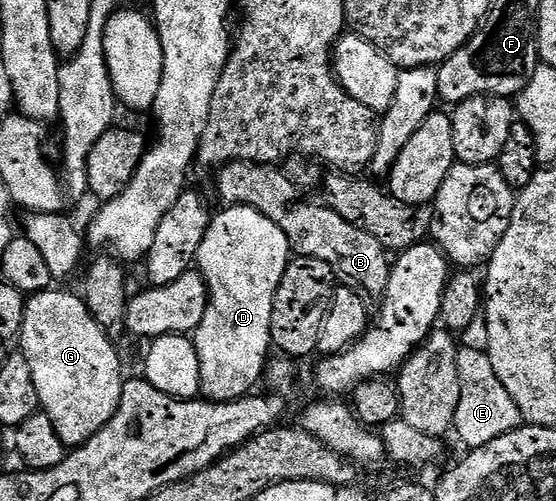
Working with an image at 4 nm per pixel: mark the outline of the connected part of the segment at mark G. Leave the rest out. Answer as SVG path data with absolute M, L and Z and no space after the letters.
M40 290L27 297L18 348L30 362L40 408L54 422L65 449L75 450L114 418L126 376L120 373L113 337L94 322L83 299L77 293L56 291Z

